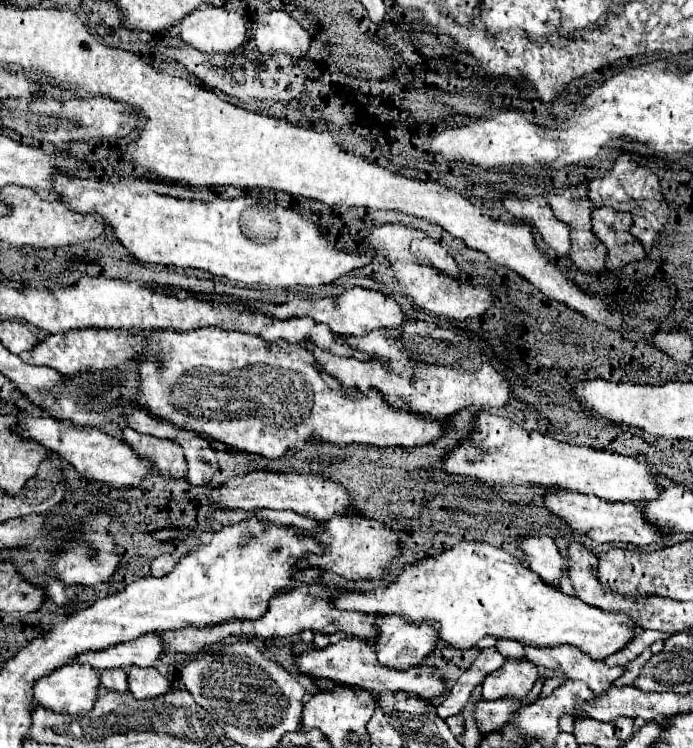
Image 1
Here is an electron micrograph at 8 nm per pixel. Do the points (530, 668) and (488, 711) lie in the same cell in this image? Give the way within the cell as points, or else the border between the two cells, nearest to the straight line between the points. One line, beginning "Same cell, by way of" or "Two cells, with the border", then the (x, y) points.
Two cells, with the border (481, 699), (483, 701), (498, 700), (498, 698), (503, 698), (509, 695), (514, 698), (526, 697)

